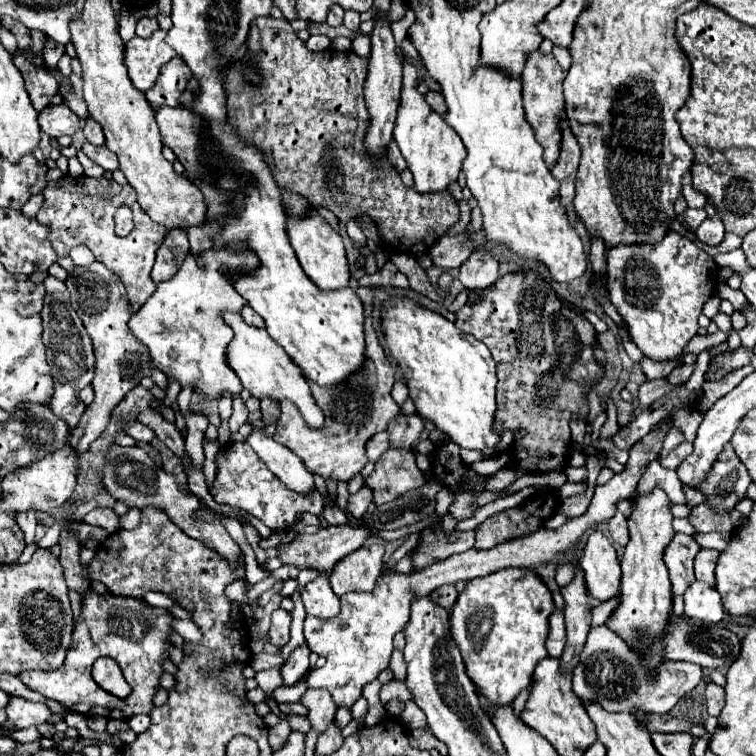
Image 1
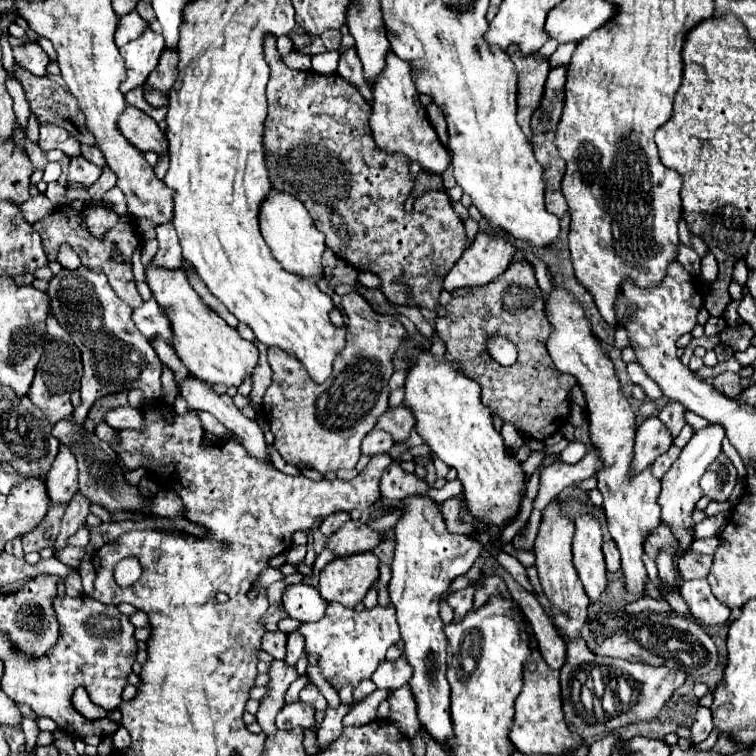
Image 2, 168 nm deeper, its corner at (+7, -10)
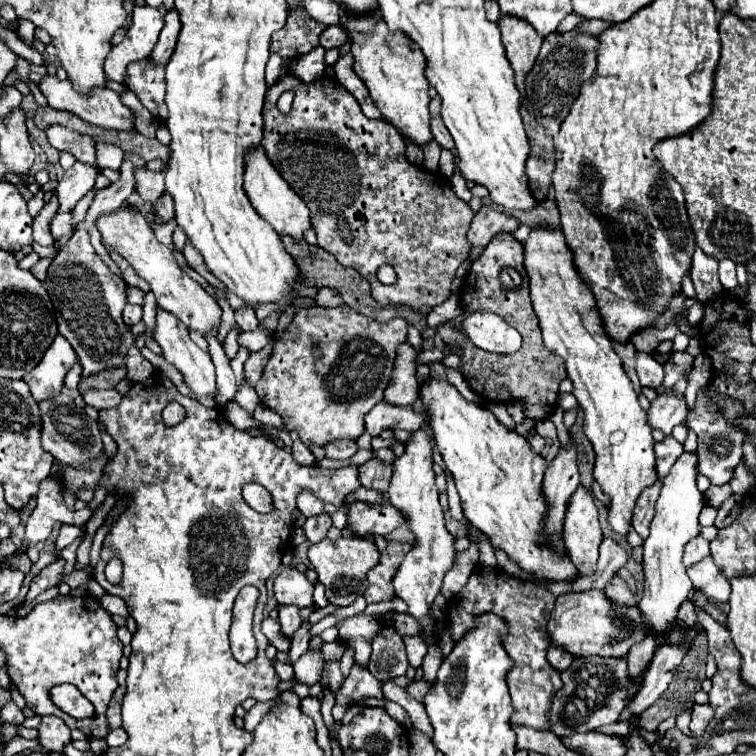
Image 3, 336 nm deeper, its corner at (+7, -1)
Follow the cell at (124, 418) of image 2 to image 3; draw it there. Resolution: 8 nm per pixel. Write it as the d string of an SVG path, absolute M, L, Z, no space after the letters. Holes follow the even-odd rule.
M106 389L106 391L86 391L82 393L86 405L92 405L94 409L102 411L102 409L114 409L116 405L120 405L122 395L116 389Z

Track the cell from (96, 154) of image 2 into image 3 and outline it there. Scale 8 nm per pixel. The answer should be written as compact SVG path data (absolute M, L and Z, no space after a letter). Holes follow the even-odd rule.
M96 143L96 165L98 169L120 169L124 159L124 151L120 151L120 147L112 147L106 143Z

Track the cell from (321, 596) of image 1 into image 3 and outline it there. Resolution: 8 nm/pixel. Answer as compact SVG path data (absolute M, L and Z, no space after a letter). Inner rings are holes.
M294 565L286 567L274 579L274 595L276 595L276 601L280 605L296 605L300 609L302 607L314 607L312 591L314 591L314 585Z

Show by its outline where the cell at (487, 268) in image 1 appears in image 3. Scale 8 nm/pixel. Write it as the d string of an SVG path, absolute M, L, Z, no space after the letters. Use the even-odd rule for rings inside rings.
M482 207L470 225L468 243L470 247L486 247L500 233L514 233L518 229L518 219L504 215L492 207Z

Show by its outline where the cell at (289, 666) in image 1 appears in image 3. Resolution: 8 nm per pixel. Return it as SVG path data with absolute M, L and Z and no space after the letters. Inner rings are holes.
M280 605L278 607L278 613L280 613L280 617L278 617L278 621L280 621L280 625L282 625L282 633L288 637L288 639L292 639L292 635L300 629L300 625L302 625L302 617L300 617L300 613L298 613L300 609L298 607L292 607L292 605Z

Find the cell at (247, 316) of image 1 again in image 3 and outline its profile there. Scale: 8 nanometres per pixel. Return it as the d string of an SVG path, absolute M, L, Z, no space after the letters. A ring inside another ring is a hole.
M248 305L236 309L236 323L242 331L254 331L258 327L258 319L256 319L254 309Z

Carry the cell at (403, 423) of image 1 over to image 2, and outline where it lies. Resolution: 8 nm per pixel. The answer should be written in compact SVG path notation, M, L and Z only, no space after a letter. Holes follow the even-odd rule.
M400 404L396 408L388 408L384 412L384 416L380 416L376 428L390 432L396 442L408 440L410 430L414 428L414 416L412 416L410 408L406 408L404 404Z

